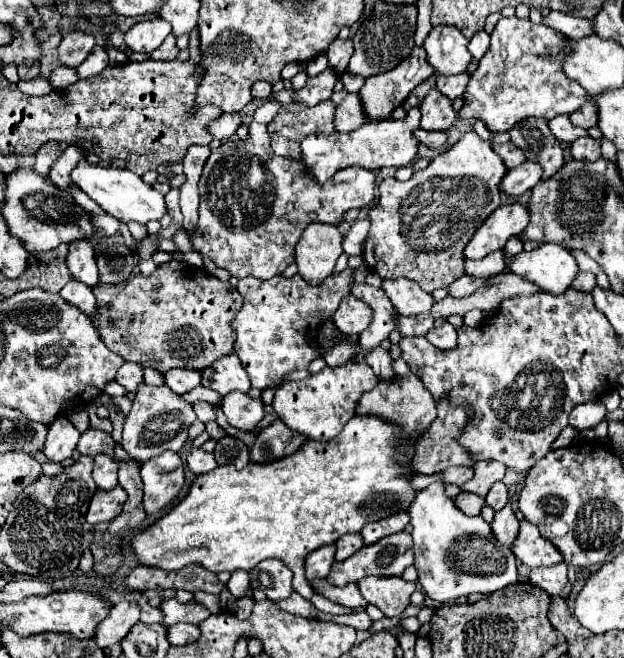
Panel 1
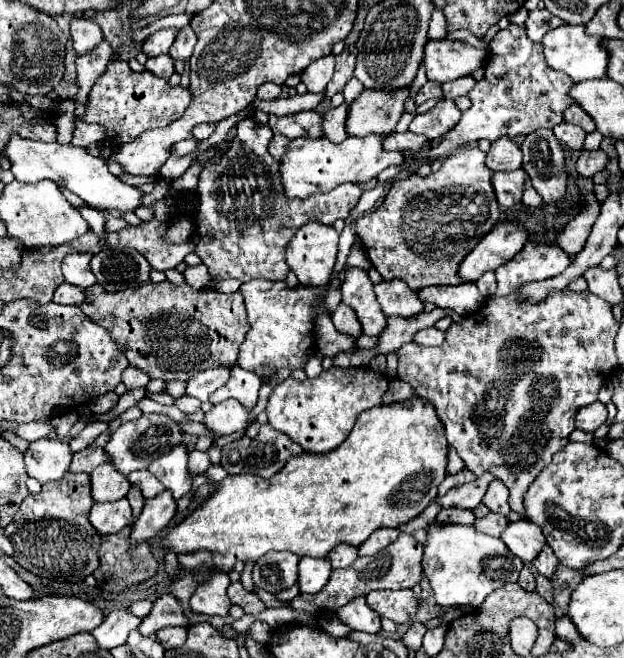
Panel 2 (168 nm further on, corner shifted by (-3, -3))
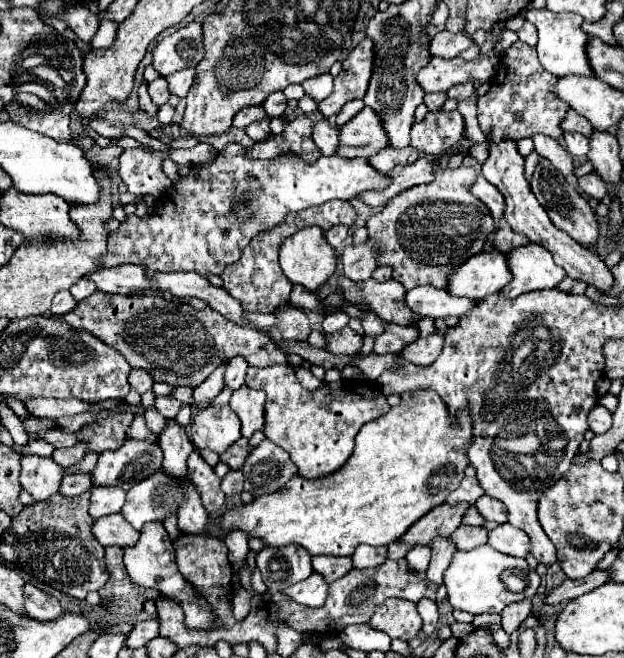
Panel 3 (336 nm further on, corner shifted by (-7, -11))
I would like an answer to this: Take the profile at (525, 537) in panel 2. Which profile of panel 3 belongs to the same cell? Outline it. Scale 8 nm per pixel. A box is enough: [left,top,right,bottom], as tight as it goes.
[487,523,529,557]

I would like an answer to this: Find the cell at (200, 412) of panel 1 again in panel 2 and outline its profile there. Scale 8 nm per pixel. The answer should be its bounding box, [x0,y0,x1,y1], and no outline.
[175,395,201,413]

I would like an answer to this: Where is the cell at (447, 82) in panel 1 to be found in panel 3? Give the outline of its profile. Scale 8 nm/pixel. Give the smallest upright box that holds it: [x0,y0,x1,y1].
[447,83,475,101]

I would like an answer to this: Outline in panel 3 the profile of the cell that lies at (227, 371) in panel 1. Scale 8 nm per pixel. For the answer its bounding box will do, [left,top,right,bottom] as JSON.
[229,385,265,439]

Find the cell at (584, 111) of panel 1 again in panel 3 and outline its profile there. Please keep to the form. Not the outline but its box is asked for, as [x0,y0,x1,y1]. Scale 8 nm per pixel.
[561,109,593,137]

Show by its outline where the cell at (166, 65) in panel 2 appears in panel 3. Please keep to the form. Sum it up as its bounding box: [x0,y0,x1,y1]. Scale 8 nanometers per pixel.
[147,77,169,107]

